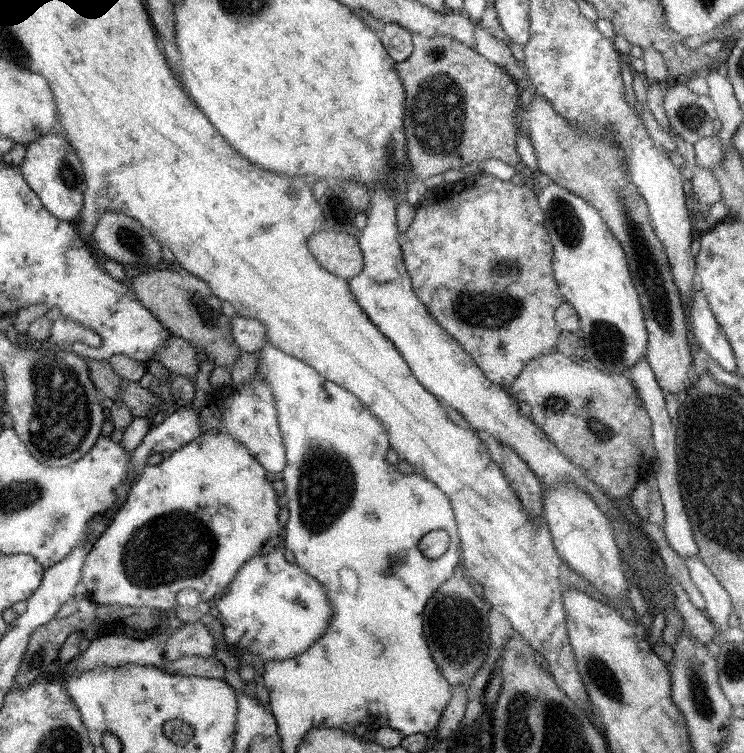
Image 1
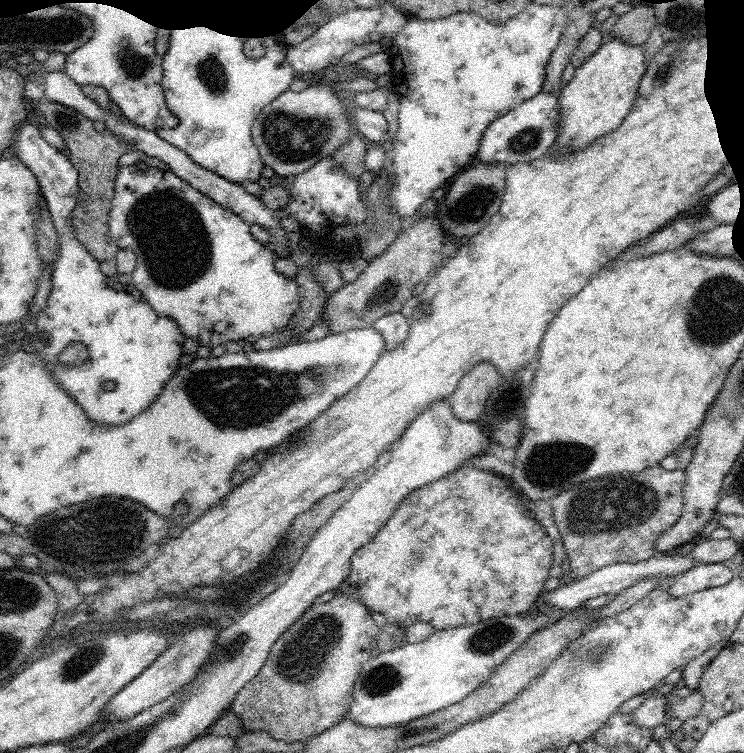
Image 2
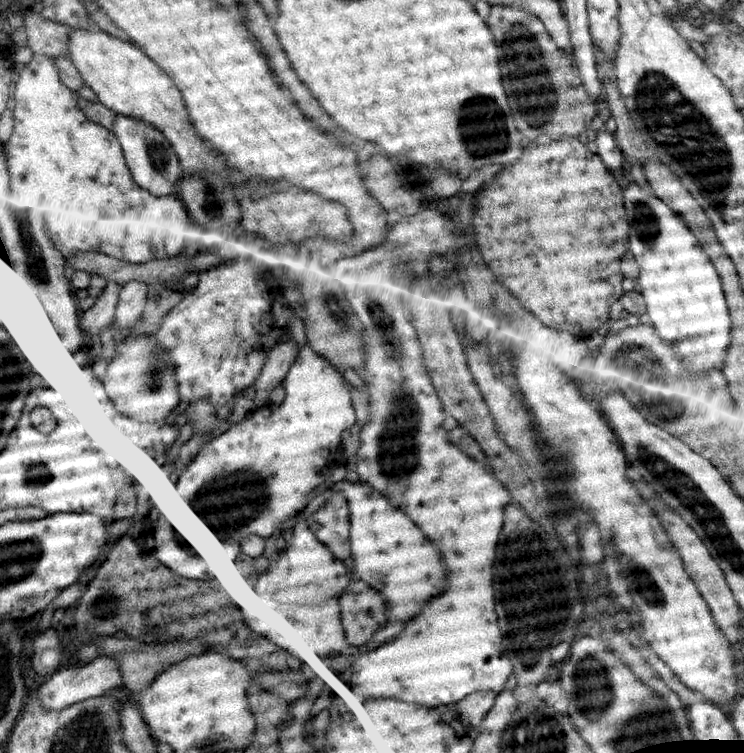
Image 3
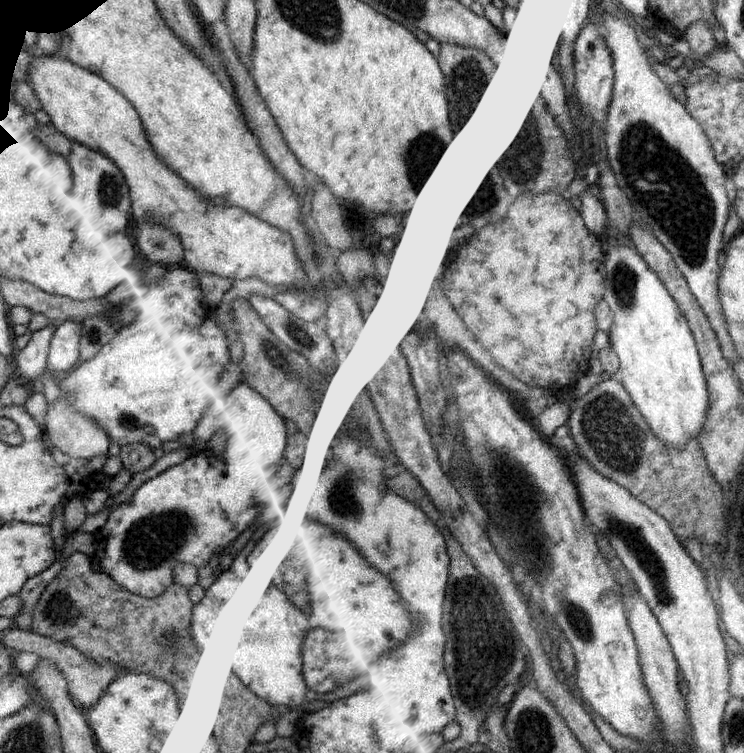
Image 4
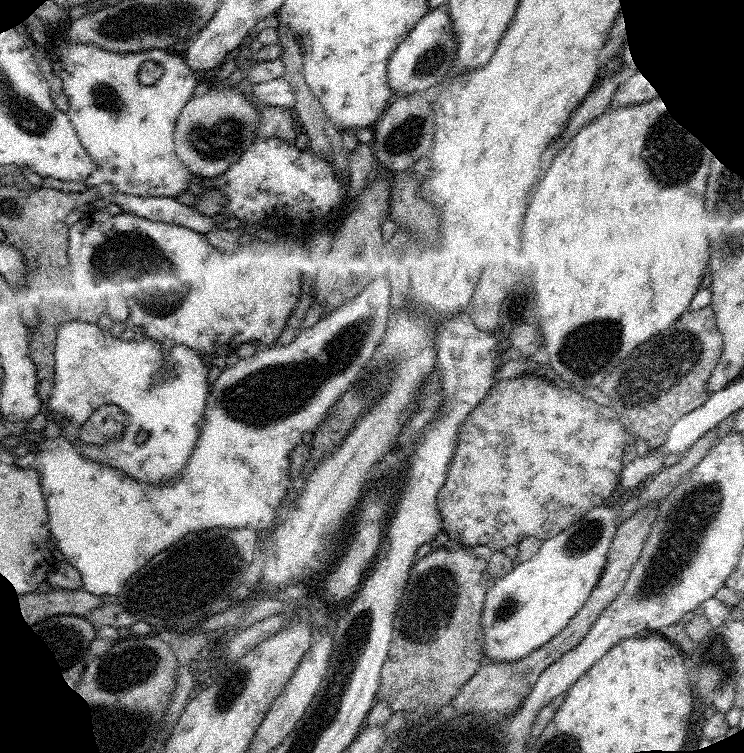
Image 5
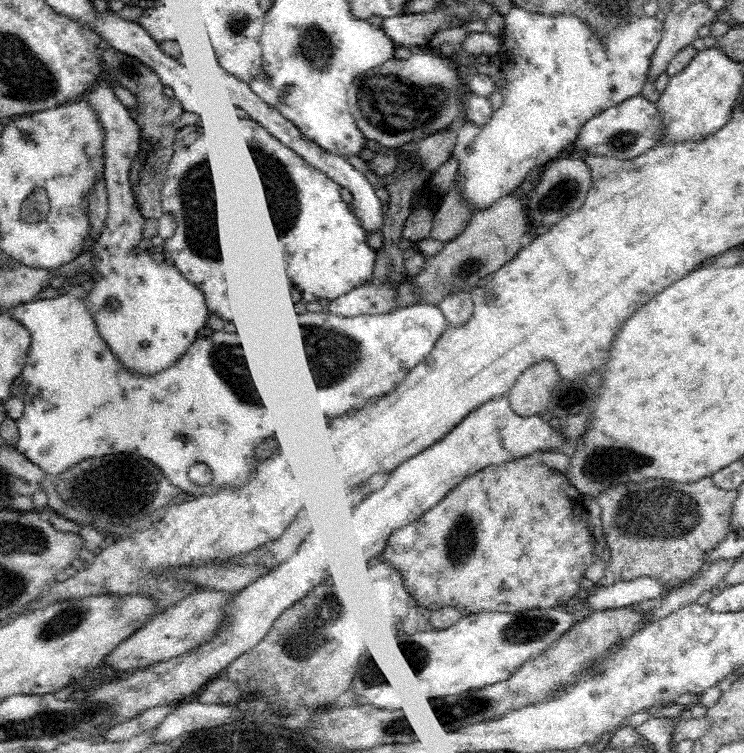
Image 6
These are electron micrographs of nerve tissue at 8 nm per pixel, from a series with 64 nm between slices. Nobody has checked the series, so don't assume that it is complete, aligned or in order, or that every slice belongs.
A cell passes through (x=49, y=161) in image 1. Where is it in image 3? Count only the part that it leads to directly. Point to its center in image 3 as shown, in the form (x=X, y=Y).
(x=152, y=162)

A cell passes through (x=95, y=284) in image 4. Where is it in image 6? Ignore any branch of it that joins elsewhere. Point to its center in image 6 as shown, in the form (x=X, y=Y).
(x=556, y=74)

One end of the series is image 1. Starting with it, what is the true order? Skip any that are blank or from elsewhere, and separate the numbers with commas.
1, 6, 2, 5, 3, 4

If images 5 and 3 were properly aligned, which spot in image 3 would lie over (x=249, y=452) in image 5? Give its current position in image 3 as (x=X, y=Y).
(x=443, y=482)

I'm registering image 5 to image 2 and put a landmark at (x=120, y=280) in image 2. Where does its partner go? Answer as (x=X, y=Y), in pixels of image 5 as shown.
(x=119, y=332)

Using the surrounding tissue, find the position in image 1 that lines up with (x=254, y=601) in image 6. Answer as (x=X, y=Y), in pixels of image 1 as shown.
(x=556, y=481)

